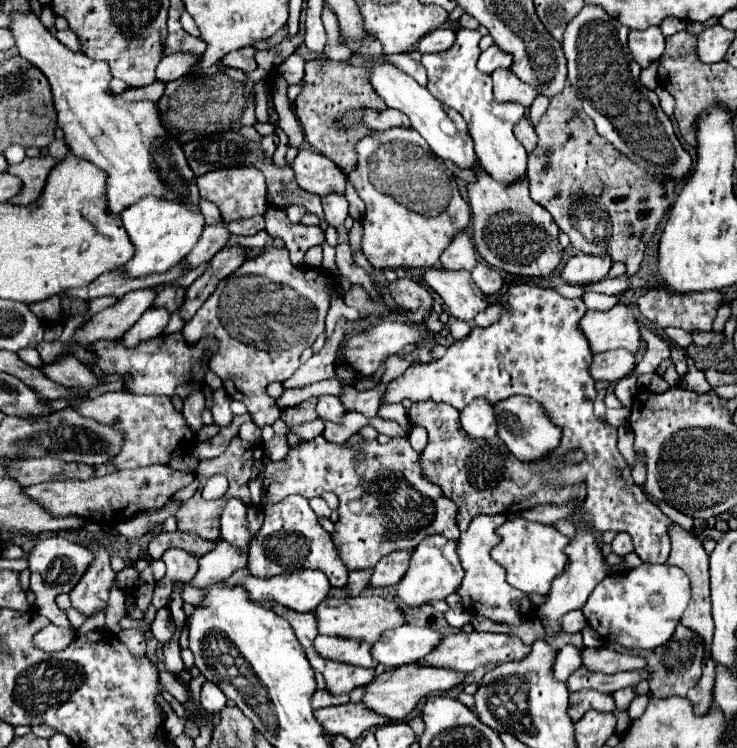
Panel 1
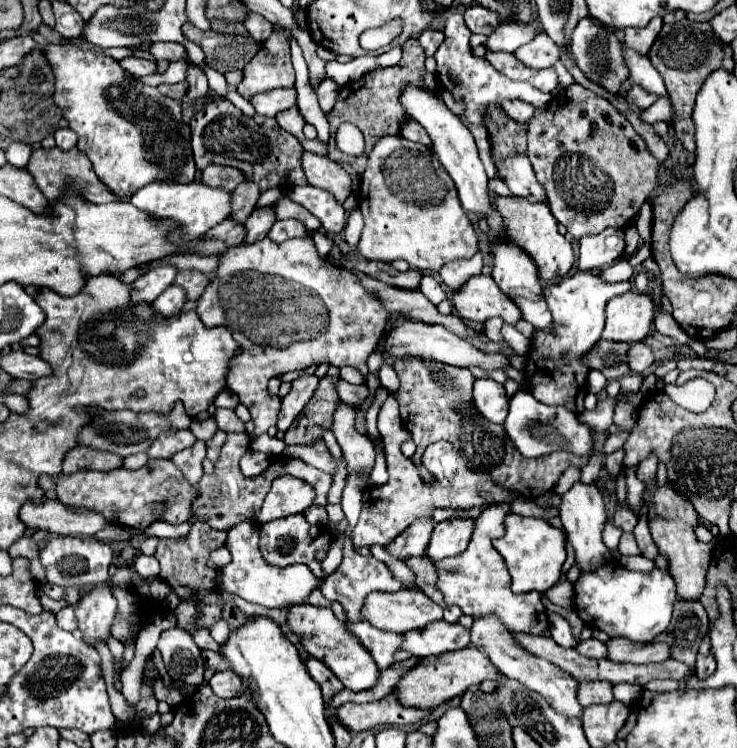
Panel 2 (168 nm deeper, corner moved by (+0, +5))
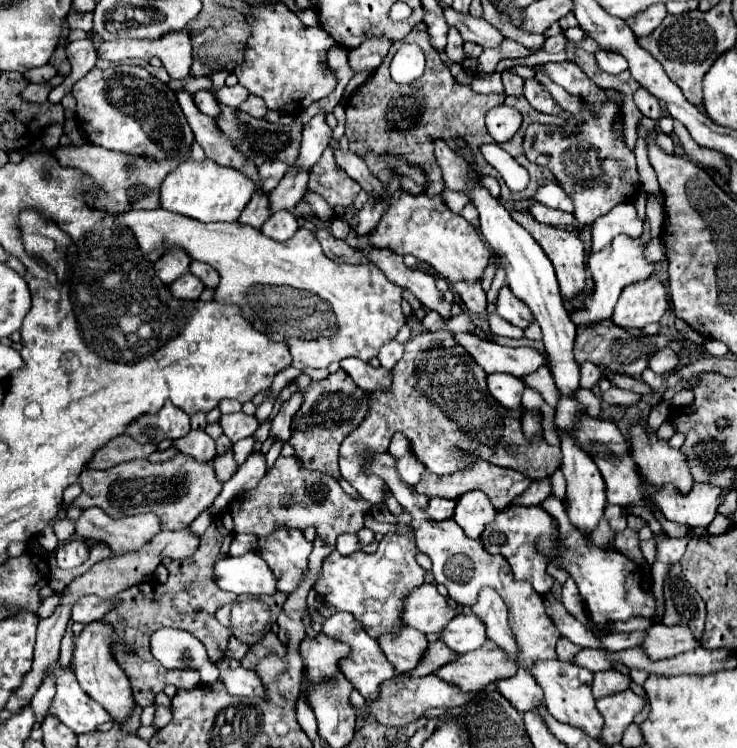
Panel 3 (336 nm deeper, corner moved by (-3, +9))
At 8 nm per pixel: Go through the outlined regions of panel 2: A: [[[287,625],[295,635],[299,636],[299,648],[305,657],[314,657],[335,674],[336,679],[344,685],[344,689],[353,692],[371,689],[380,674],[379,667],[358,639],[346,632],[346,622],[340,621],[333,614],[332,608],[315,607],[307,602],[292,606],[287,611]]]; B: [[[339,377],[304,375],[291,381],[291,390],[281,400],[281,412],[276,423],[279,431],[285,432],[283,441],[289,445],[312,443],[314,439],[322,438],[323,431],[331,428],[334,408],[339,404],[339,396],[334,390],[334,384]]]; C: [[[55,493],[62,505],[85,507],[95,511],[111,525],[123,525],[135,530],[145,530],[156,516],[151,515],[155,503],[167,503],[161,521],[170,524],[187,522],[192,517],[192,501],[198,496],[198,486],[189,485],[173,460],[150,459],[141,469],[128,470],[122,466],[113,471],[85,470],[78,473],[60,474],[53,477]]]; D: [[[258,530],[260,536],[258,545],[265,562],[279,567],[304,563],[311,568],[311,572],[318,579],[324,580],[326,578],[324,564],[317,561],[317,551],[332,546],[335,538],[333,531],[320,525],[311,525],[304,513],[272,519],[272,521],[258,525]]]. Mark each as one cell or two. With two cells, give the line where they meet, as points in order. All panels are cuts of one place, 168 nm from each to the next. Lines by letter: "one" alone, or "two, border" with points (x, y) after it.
A: one
B: two, border (320, 378), (313, 394), (290, 423), (286, 432)
C: one
D: one

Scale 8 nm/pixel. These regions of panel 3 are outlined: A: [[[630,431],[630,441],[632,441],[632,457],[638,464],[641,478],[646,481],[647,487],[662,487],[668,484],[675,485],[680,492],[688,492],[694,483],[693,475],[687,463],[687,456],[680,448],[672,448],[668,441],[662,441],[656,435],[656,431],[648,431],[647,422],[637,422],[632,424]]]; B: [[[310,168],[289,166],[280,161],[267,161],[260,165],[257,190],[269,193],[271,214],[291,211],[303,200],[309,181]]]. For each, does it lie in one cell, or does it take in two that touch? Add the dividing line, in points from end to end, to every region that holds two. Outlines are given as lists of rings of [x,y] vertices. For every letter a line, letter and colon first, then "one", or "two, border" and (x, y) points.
A: one
B: two, border (289, 166), (280, 180), (270, 193)

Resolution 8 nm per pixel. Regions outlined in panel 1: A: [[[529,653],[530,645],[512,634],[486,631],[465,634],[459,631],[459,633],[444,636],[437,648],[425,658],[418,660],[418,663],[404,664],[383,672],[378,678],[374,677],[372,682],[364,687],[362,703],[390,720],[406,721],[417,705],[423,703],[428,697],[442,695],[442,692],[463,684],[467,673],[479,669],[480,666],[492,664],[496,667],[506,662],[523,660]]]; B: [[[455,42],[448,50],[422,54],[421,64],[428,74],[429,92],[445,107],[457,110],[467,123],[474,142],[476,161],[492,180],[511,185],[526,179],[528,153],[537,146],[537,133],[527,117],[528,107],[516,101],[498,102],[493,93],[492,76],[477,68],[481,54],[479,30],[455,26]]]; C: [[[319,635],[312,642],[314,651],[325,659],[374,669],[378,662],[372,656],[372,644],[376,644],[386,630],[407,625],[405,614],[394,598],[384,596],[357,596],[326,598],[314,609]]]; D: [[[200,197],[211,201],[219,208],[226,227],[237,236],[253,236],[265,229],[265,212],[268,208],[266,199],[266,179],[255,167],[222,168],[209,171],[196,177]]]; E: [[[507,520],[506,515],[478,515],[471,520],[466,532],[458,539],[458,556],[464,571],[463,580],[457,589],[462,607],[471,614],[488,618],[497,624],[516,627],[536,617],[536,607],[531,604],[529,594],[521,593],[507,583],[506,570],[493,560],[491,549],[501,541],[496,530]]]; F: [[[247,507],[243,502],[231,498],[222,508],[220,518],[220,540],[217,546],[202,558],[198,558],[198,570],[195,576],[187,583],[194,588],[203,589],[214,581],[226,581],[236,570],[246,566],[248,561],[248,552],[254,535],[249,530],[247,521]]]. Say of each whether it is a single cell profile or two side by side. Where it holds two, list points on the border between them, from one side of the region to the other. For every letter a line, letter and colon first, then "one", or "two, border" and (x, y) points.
A: two, border (417, 664), (446, 667), (466, 673)
B: two, border (526, 116), (524, 115), (515, 124), (512, 131), (527, 153)
C: two, border (319, 635), (339, 635), (345, 638), (359, 639), (371, 644)
D: two, border (263, 215), (255, 214), (226, 222)
E: one
F: two, border (220, 540), (233, 544), (247, 555)

